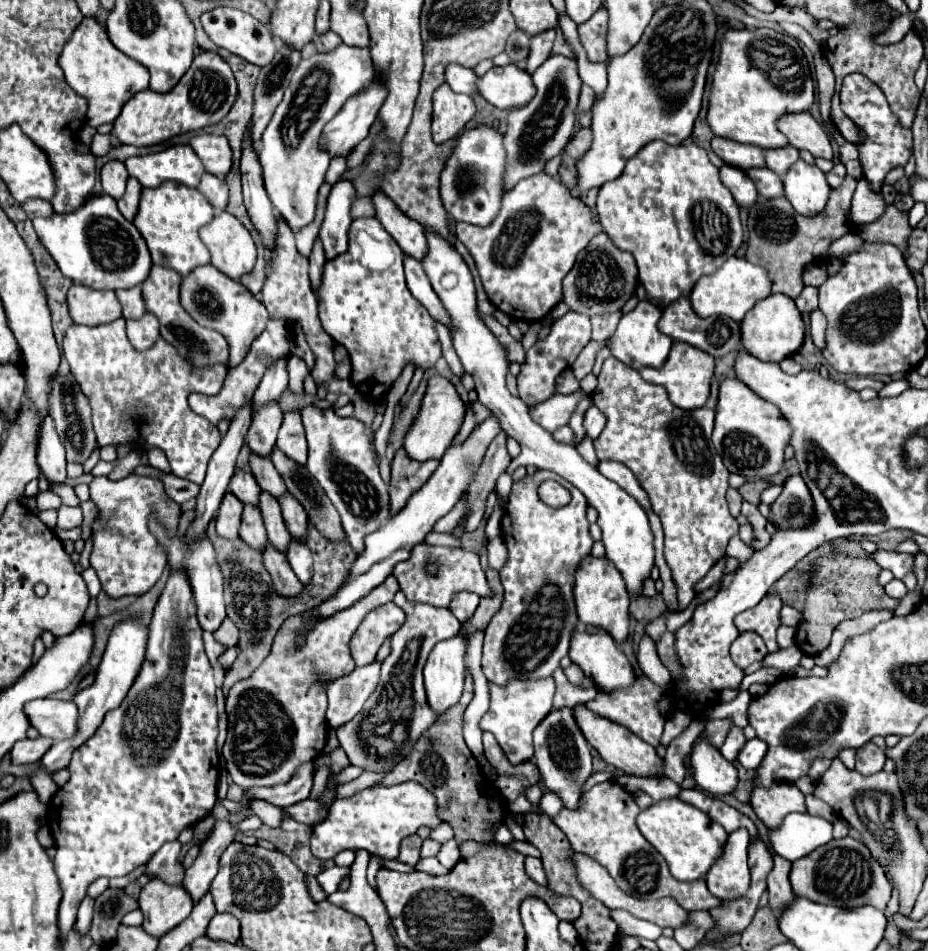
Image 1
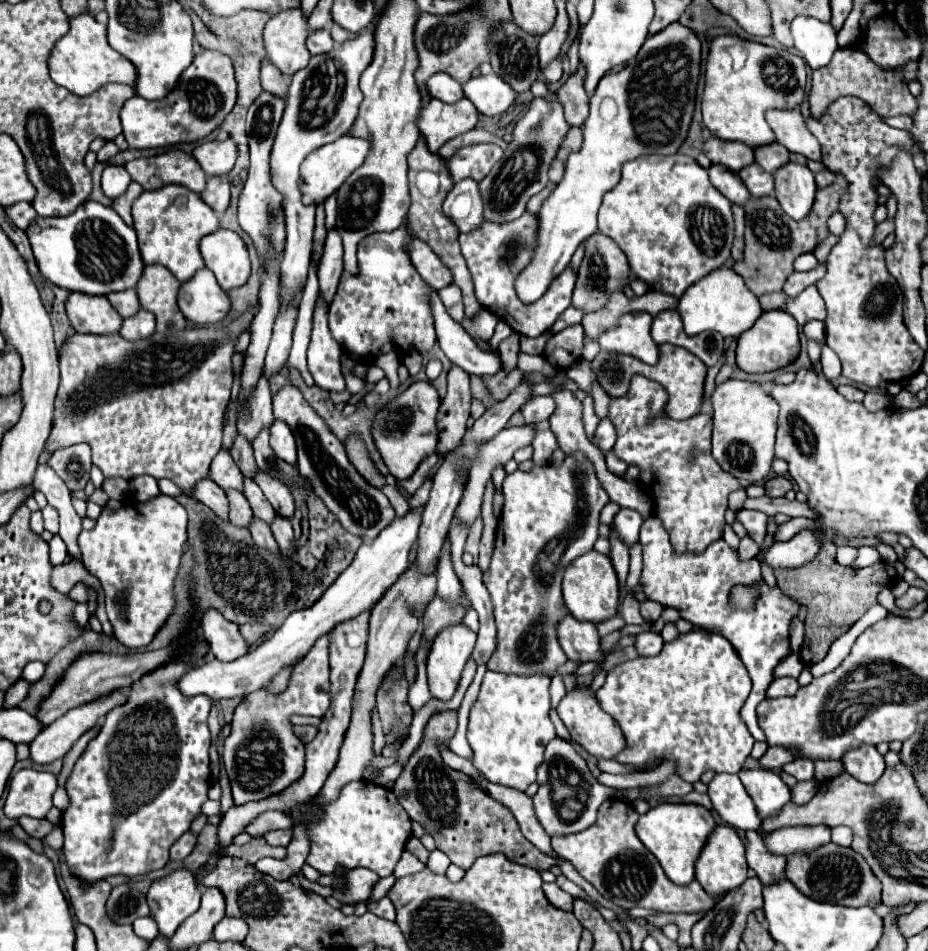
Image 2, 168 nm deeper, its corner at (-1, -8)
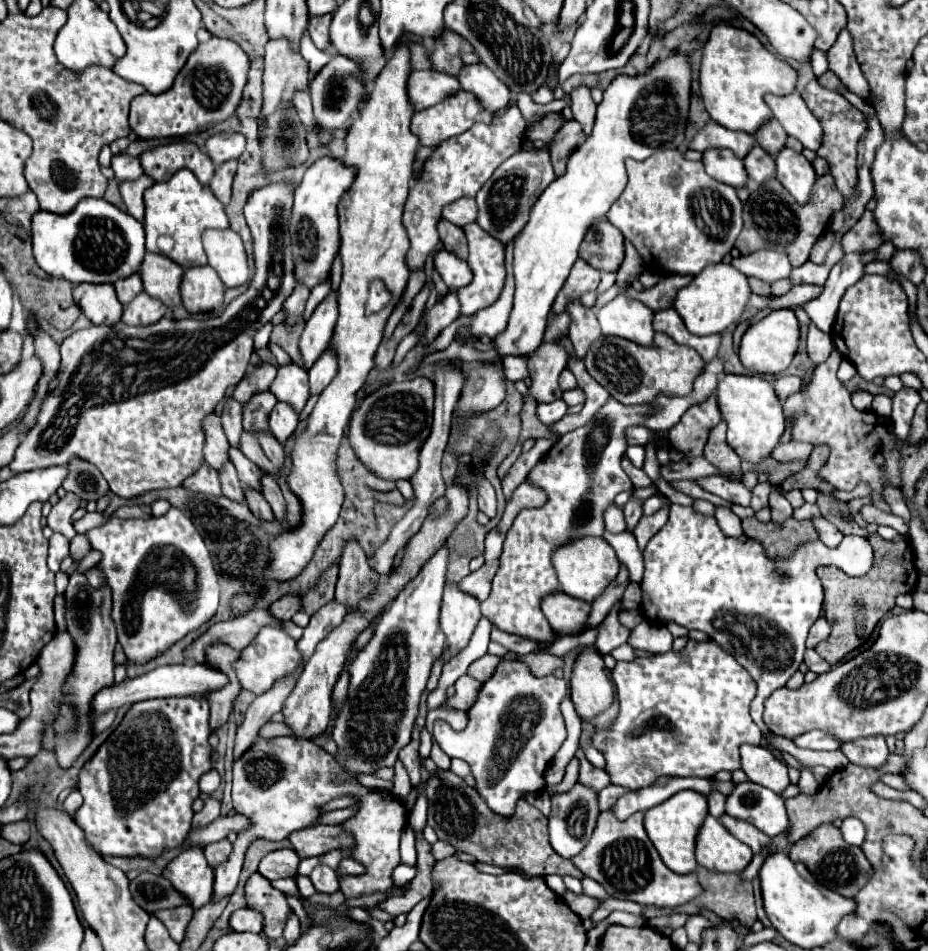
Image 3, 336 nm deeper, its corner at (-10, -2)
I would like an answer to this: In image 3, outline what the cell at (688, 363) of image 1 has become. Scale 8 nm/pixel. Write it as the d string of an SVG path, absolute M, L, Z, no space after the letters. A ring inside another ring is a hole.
M661 332L655 334L653 346L645 348L617 336L601 336L587 352L587 372L621 404L655 402L657 394L687 396L693 392L693 382L703 368L705 362L695 350L677 344L671 336Z

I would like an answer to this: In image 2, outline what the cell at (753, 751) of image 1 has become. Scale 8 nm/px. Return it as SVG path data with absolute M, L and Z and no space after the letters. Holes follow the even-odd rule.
M772 746L768 748L768 752L760 758L760 766L768 768L768 770L780 770L784 764L796 760L800 754L794 748L786 748L786 746Z

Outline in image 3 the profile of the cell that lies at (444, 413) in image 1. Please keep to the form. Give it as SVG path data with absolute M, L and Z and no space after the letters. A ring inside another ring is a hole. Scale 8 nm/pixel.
M415 378L399 384L395 382L379 388L363 400L361 408L351 418L349 438L355 454L369 470L381 474L381 478L409 480L417 472L421 446L431 432L433 404L435 386L429 378Z

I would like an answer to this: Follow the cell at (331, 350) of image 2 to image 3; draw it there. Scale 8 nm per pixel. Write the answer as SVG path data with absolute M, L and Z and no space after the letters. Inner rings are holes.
M329 344L327 350L317 358L315 366L309 368L309 386L311 386L311 394L321 394L323 388L335 378L337 372L339 372L337 356L335 356L335 350L331 348L331 344Z

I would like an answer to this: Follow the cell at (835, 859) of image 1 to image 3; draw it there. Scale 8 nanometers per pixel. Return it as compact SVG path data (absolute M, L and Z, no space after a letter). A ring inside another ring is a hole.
M833 824L827 826L819 826L819 830L811 832L811 836L801 838L799 842L795 842L789 850L789 858L793 862L803 862L807 866L807 870L815 876L815 880L837 892L843 894L847 898L855 898L857 892L871 880L873 876L873 866L867 860L867 856L863 854L863 850L859 846L851 846L841 838L841 830L835 828Z

